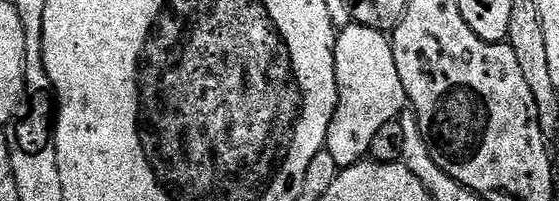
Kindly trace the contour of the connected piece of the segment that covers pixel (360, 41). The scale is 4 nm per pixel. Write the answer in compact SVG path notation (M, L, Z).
M350 24L337 35L335 70L337 107L325 137L325 149L331 152L339 168L354 166L372 151L376 134L388 122L402 117L407 106L403 80L395 64L390 35L370 26Z

